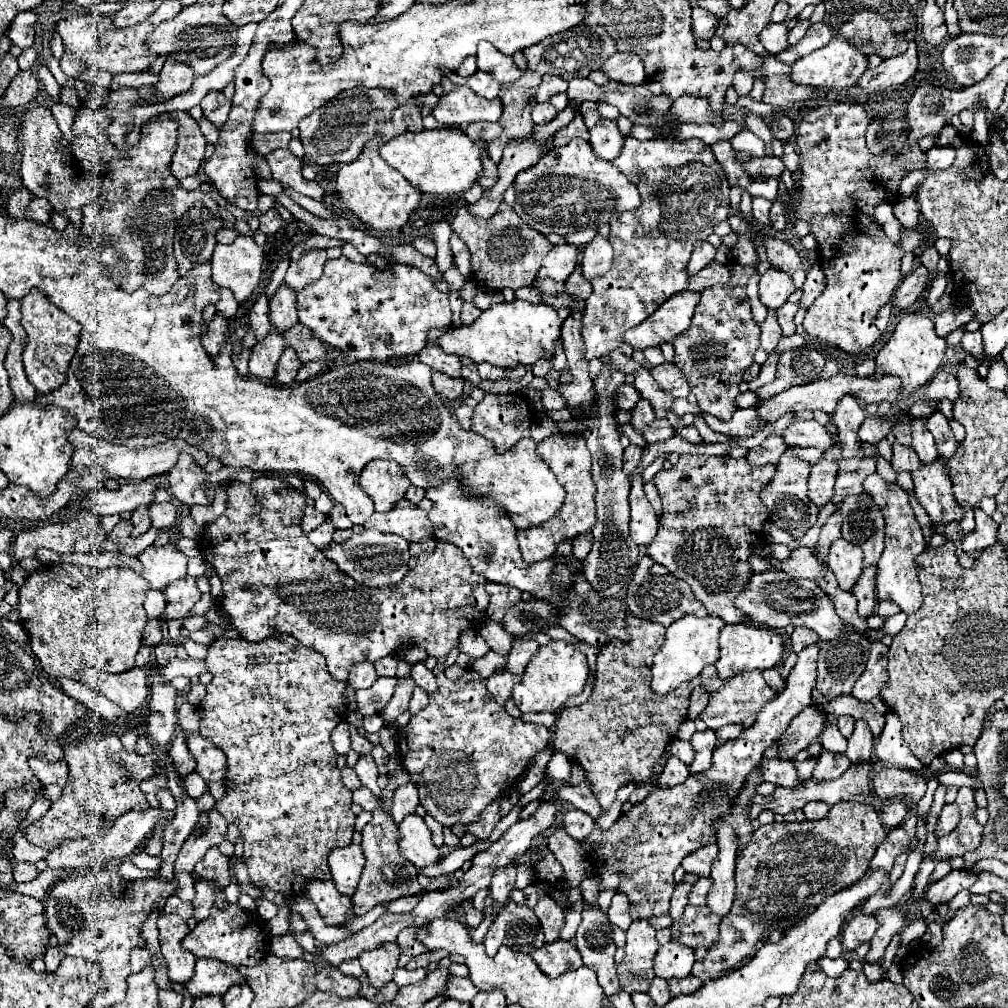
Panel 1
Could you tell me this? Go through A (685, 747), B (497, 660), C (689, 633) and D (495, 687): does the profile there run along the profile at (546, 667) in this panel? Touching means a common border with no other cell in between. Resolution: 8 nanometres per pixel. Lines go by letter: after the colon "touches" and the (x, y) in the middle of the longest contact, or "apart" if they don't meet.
A: apart
B: apart
C: apart
D: touches (514, 686)

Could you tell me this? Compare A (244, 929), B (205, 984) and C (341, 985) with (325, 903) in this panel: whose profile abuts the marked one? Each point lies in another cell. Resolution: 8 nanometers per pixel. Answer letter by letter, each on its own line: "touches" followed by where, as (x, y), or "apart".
A: apart
B: apart
C: apart

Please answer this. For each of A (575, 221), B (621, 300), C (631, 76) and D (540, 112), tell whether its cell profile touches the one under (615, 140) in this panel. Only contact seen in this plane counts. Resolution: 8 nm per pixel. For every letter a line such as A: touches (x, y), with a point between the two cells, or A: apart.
A: touches (596, 154)
B: touches (620, 151)
C: apart
D: apart

